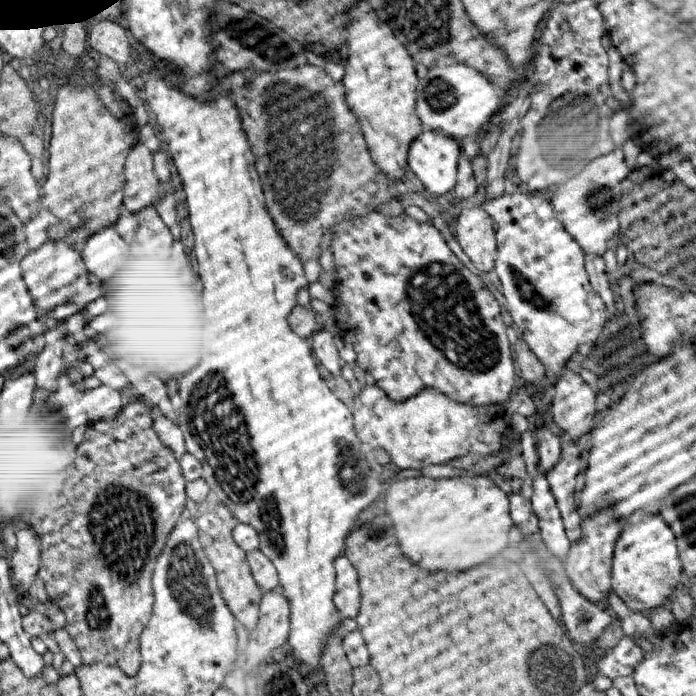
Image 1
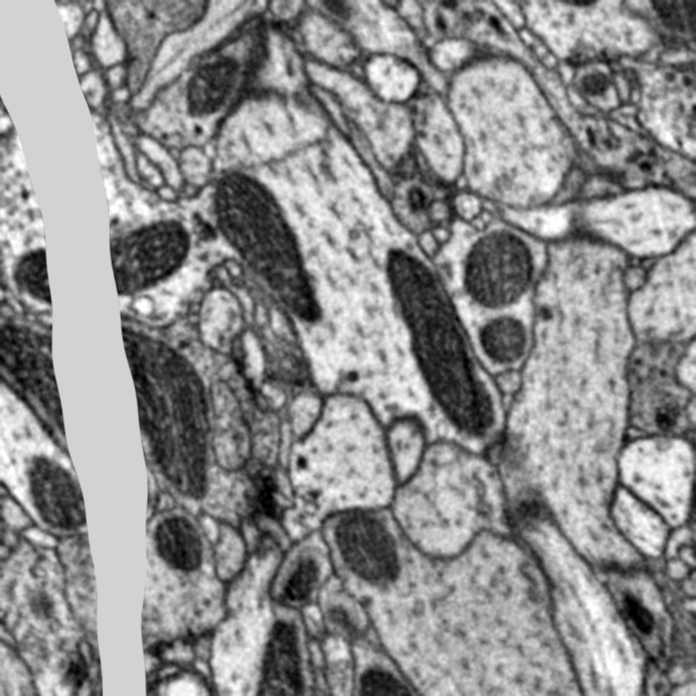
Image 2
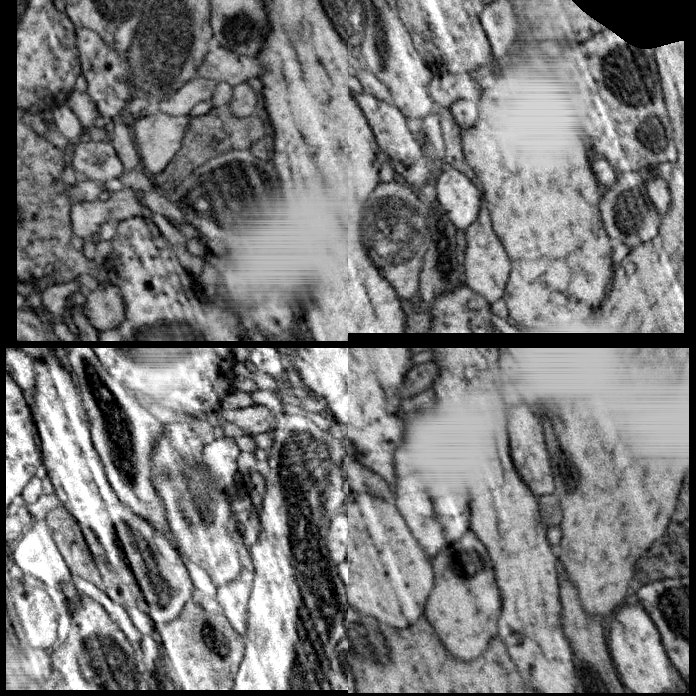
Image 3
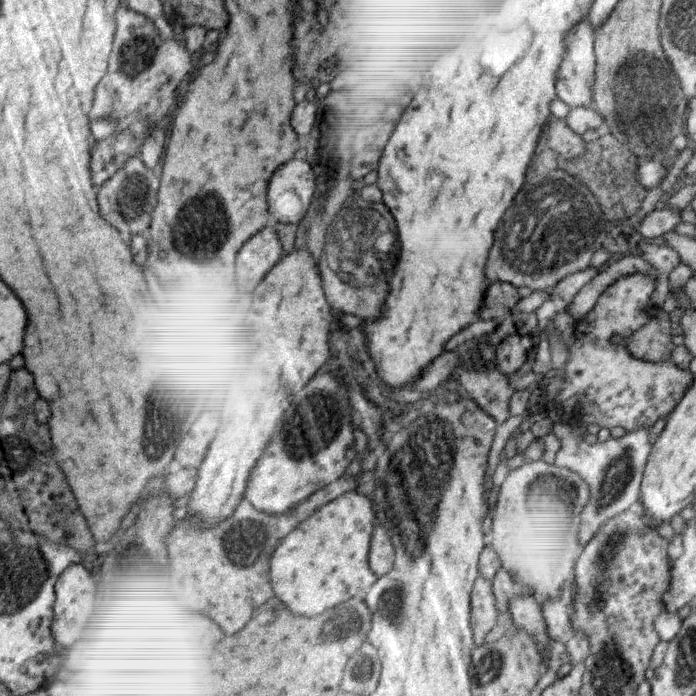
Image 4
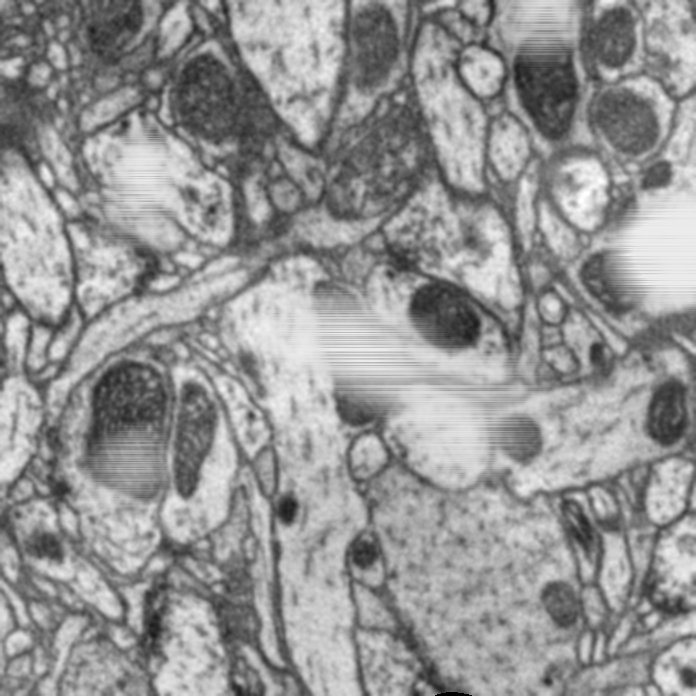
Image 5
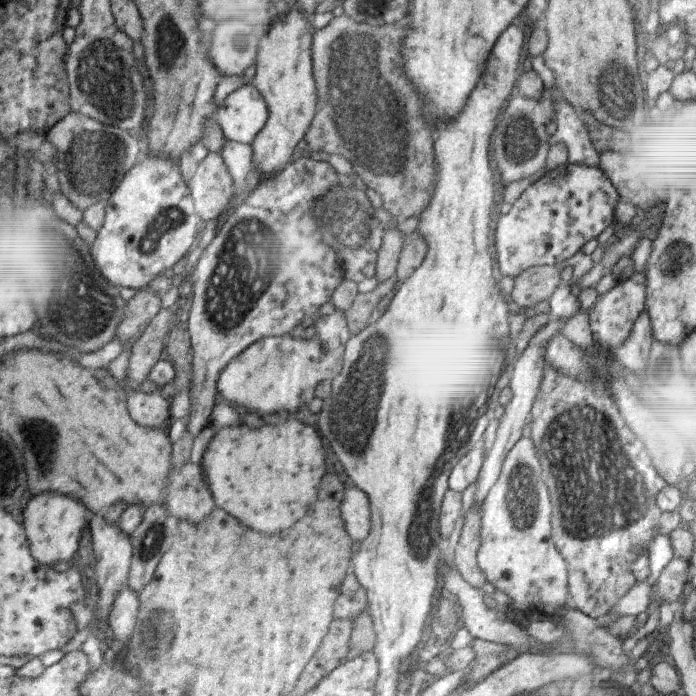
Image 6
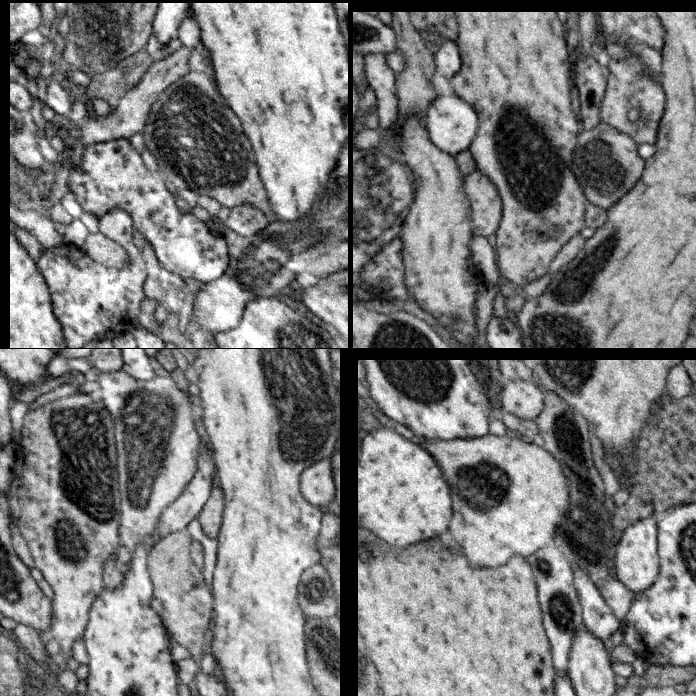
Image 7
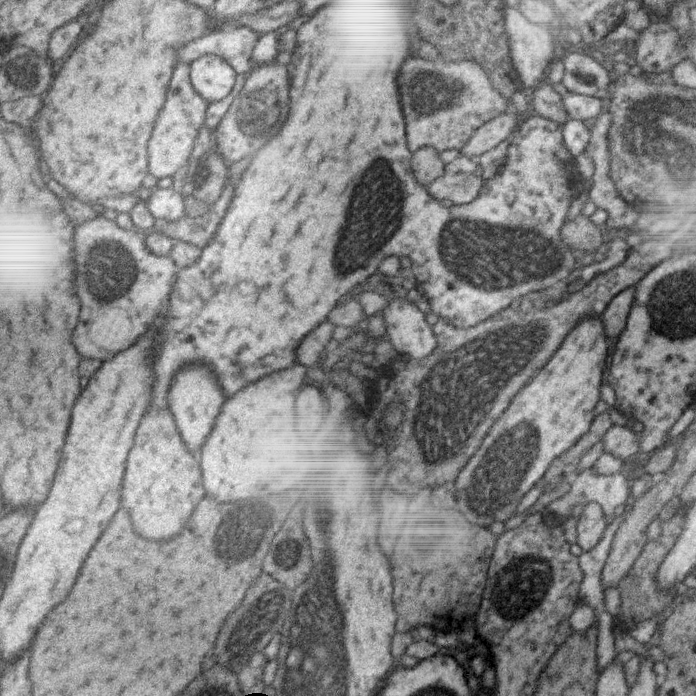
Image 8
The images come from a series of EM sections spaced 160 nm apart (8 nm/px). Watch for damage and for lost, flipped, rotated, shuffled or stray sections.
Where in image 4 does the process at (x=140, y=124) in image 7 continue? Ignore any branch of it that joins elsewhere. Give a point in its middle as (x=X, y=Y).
(x=560, y=139)

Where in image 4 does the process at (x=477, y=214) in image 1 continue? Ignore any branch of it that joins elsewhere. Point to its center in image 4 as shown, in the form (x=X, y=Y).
(x=257, y=257)

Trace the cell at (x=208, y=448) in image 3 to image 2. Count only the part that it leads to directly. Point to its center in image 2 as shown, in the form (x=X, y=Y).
(x=220, y=318)

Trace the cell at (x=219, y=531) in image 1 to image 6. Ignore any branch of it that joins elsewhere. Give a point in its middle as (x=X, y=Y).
(x=464, y=560)

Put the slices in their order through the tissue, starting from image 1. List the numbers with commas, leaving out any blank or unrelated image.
1, 6, 5, 7, 4, 3, 8, 2

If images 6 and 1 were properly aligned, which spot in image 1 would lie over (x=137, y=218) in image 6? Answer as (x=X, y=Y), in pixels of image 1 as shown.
(x=555, y=268)

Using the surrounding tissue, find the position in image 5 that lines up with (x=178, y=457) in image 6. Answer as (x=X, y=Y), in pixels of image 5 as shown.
(x=535, y=413)

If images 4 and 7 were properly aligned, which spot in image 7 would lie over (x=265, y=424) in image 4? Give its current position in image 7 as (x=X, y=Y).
(x=460, y=369)

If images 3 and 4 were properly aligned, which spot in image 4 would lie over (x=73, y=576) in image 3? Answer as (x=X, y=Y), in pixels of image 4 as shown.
(x=650, y=613)

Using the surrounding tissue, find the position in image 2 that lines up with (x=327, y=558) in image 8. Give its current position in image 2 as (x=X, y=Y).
(x=281, y=563)

